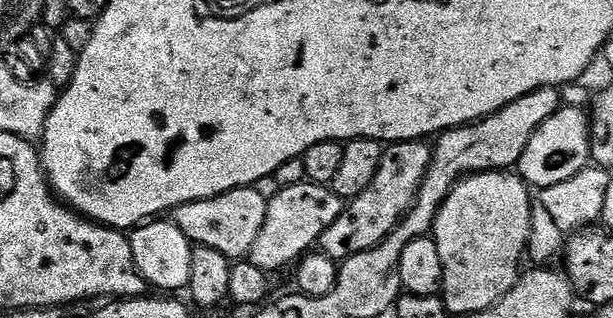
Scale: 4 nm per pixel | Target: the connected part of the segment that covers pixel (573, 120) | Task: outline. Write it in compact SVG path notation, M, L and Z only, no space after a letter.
M560 107L539 129L532 139L528 139L528 147L524 147L524 155L520 155L516 172L527 185L540 191L544 187L553 187L555 183L564 183L564 179L572 179L580 170L592 161L590 143L590 118L586 109Z

